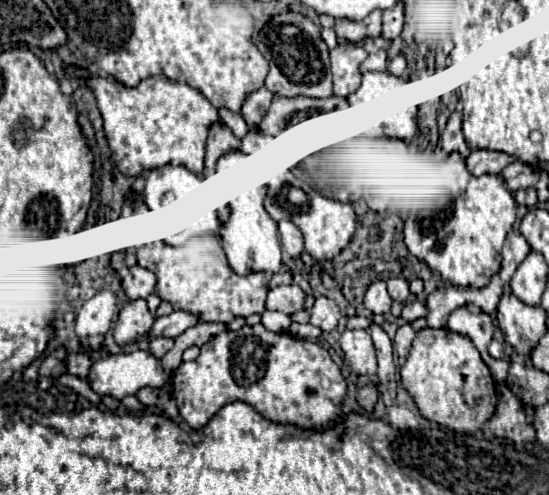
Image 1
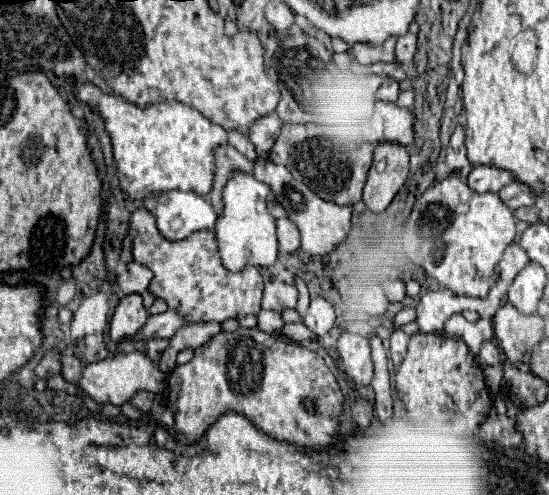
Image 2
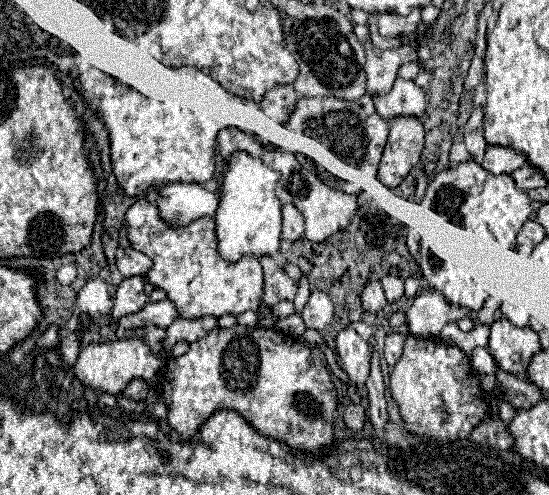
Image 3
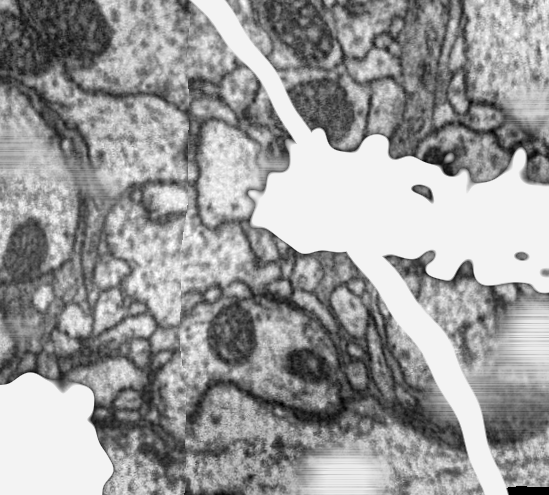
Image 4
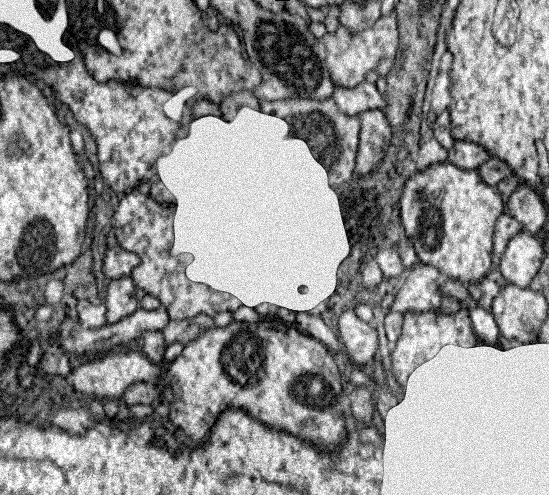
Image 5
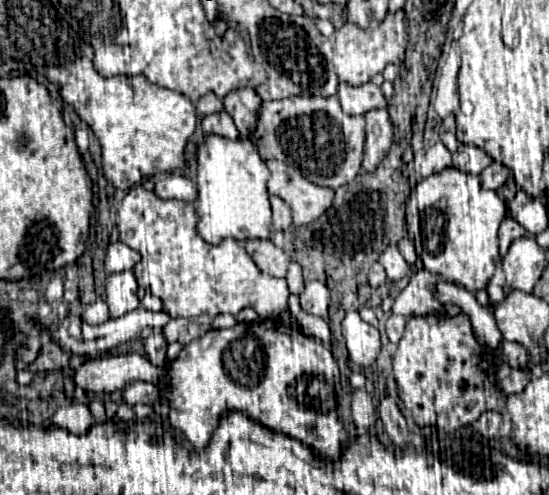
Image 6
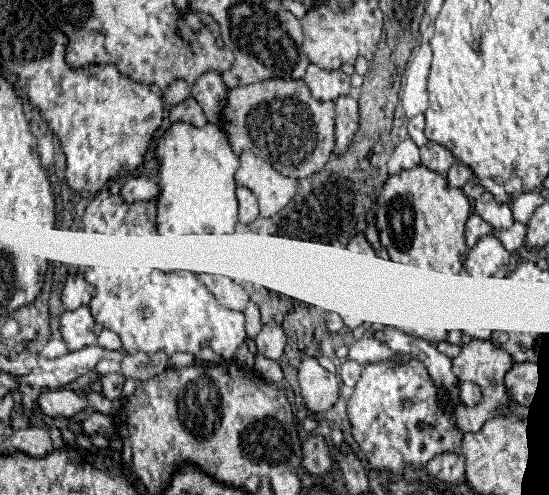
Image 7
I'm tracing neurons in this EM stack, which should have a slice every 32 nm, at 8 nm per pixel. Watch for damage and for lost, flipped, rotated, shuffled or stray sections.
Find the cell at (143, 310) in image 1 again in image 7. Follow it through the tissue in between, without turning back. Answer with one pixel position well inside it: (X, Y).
(78, 328)

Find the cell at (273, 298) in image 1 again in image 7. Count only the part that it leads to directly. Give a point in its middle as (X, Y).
(231, 295)

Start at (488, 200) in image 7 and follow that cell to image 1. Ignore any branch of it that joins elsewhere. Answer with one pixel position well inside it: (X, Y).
(545, 232)

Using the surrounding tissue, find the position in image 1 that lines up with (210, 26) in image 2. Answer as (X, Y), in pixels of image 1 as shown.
(195, 0)

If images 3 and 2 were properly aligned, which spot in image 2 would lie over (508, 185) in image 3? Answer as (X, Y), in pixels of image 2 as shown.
(492, 204)

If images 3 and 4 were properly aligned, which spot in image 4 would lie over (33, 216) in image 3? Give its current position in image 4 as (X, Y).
(17, 225)

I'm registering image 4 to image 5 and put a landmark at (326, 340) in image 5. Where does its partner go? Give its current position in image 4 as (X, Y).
(319, 315)

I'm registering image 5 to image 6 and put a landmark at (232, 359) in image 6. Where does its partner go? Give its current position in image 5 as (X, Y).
(230, 359)

